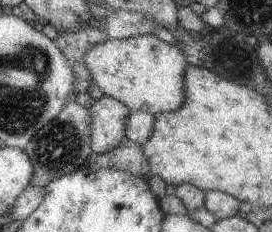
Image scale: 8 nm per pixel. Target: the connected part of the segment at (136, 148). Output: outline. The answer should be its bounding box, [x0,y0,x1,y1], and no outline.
[84,137,148,178]

